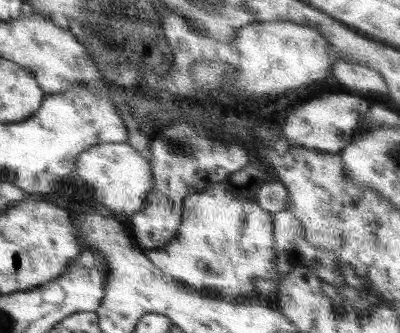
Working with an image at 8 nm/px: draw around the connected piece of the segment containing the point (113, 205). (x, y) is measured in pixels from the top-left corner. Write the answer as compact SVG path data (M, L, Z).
M128 142L101 143L79 153L75 174L95 186L95 198L107 208L123 214L141 211L145 197L153 185L150 161L141 156Z

